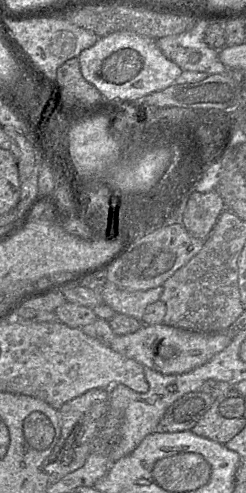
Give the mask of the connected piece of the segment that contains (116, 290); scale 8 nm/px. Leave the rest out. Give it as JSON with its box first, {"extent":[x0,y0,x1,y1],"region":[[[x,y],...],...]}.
{"extent":[100,281,162,321],"region":[[[108,281],[100,290],[104,304],[116,313],[133,317],[138,321],[142,320],[146,307],[160,300],[162,293],[162,286],[147,291],[130,292]]]}

